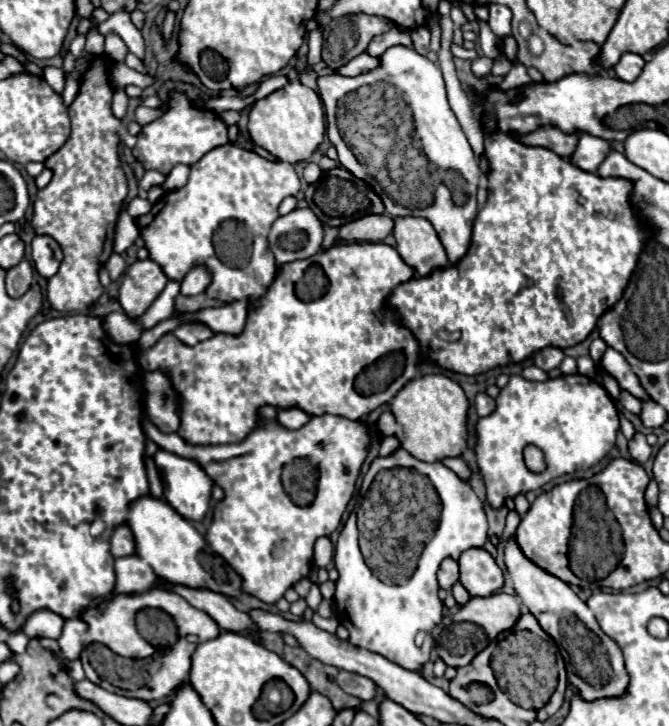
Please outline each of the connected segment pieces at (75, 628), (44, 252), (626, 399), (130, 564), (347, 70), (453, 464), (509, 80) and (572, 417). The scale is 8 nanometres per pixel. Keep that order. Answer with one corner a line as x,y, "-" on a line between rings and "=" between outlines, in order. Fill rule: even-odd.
82,618
65,620
64,630
58,638
58,646
68,660
76,660
80,656
84,647
84,632
86,632
86,622
=
34,236
32,240
32,262
34,268
44,276
50,278
58,272
64,254
58,242
52,236
=
622,390
620,392
620,404
626,408
626,410
630,410
632,414
640,414
640,406
642,406
642,402
638,400
638,398
634,398
630,392
626,392
626,390
=
136,554
116,558
116,588
114,594
140,594
156,586
158,576
=
366,52
352,58
346,66
338,68
338,74
344,74
344,76
358,76
358,74
364,74
364,72
370,72
374,68
380,66
380,58
378,56
368,56
=
444,458
444,460
440,460
440,462
442,462
446,468
454,470
462,480
466,480
468,474
470,474
470,470
468,470
468,466
464,464
462,458
=
516,62
498,88
510,90
510,88
520,88
520,86
524,86
524,84
528,84
528,82
530,82
530,76
528,76
528,72
526,72
526,66
520,64
520,62
=
572,374
546,382
528,382
522,376
510,376
510,382
496,396
496,410
476,424
474,454
478,472
486,484
488,506
500,510
508,498
538,490
552,478
598,464
614,446
618,428
620,420
614,400
592,378
-
528,444
544,452
544,472
532,472
526,466
524,448

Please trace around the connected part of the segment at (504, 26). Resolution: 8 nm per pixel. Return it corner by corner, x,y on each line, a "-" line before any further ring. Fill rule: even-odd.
490,4
490,18
488,26
498,38
506,38
512,34
512,12
506,6

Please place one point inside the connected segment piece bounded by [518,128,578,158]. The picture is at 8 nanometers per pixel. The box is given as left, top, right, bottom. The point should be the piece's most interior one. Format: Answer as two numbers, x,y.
551,138

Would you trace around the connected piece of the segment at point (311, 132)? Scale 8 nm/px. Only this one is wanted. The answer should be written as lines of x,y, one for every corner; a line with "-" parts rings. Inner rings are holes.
288,82
284,88
254,102
248,116
248,132
252,142
266,148
274,158
290,164
304,162
324,140
322,100
312,88
300,82

